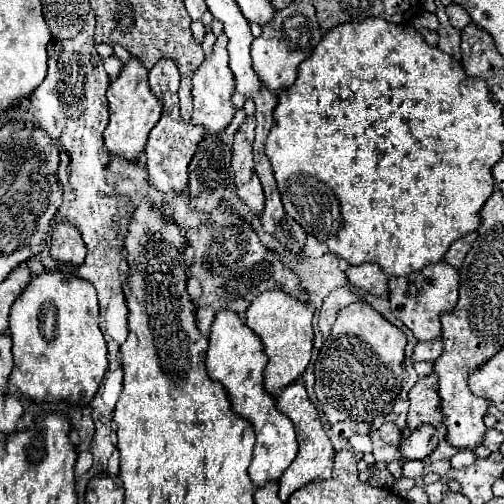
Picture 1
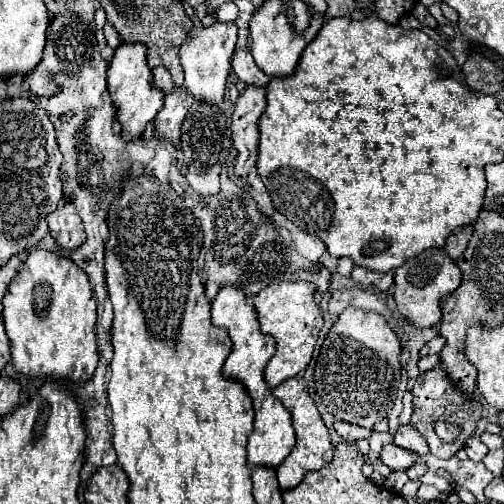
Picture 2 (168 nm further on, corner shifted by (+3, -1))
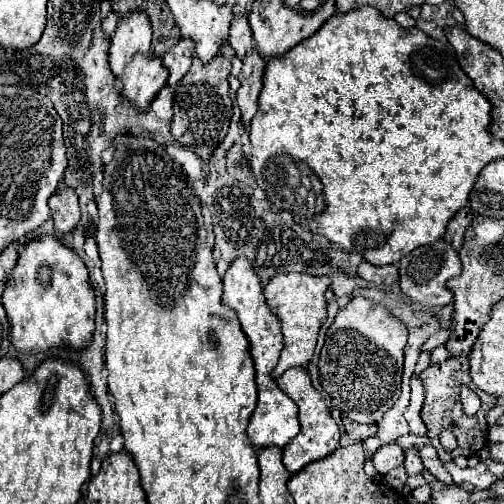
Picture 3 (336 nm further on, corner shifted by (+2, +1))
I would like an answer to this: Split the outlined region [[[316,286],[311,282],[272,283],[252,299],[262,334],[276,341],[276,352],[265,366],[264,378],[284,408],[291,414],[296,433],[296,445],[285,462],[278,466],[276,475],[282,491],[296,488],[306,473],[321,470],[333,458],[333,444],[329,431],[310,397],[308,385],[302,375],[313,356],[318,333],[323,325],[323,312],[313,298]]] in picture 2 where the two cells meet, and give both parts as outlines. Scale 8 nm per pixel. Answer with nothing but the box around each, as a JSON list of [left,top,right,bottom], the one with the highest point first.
[[252,282,323,389],[272,374,333,491]]

